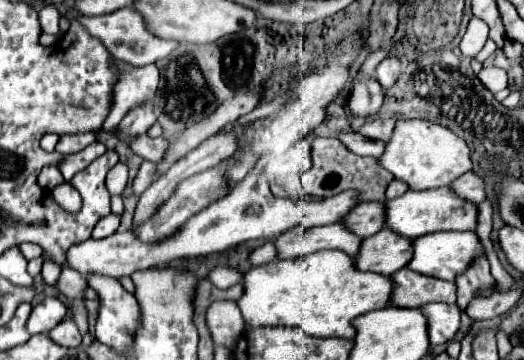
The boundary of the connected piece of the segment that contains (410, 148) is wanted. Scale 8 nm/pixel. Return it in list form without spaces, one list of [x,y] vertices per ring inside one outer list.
[[[398,120],[392,138],[386,142],[386,152],[380,156],[380,164],[404,180],[410,190],[440,188],[454,182],[458,176],[472,170],[472,158],[468,144],[450,132],[450,128],[428,120]]]

